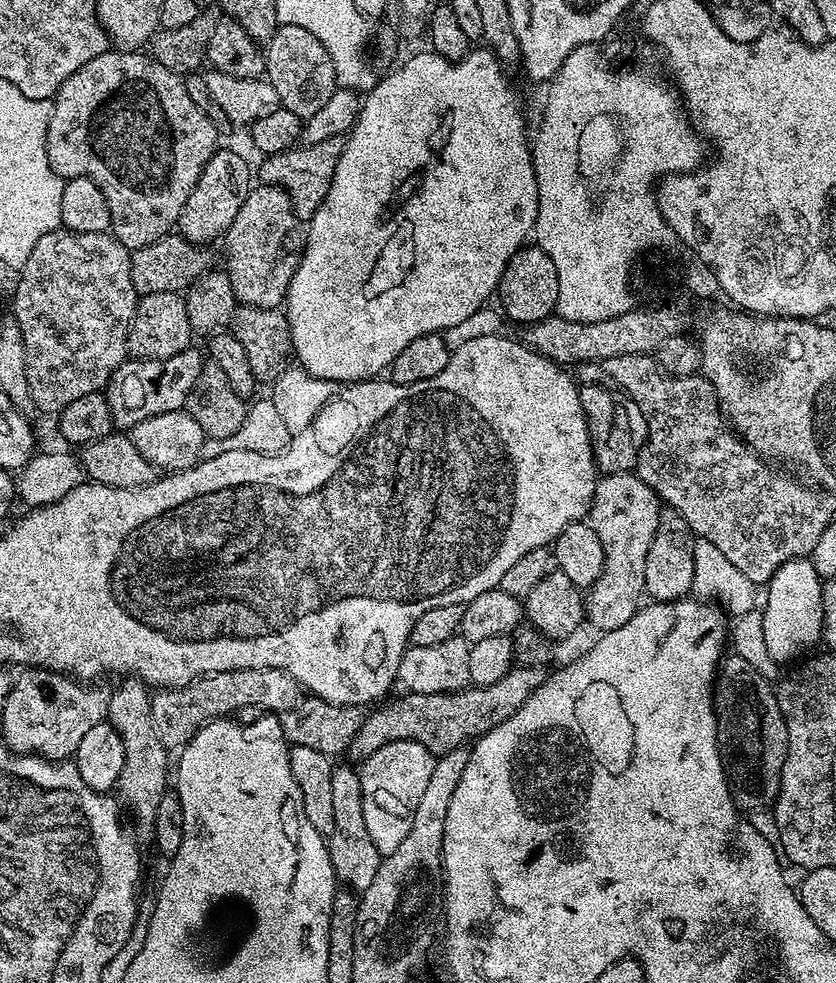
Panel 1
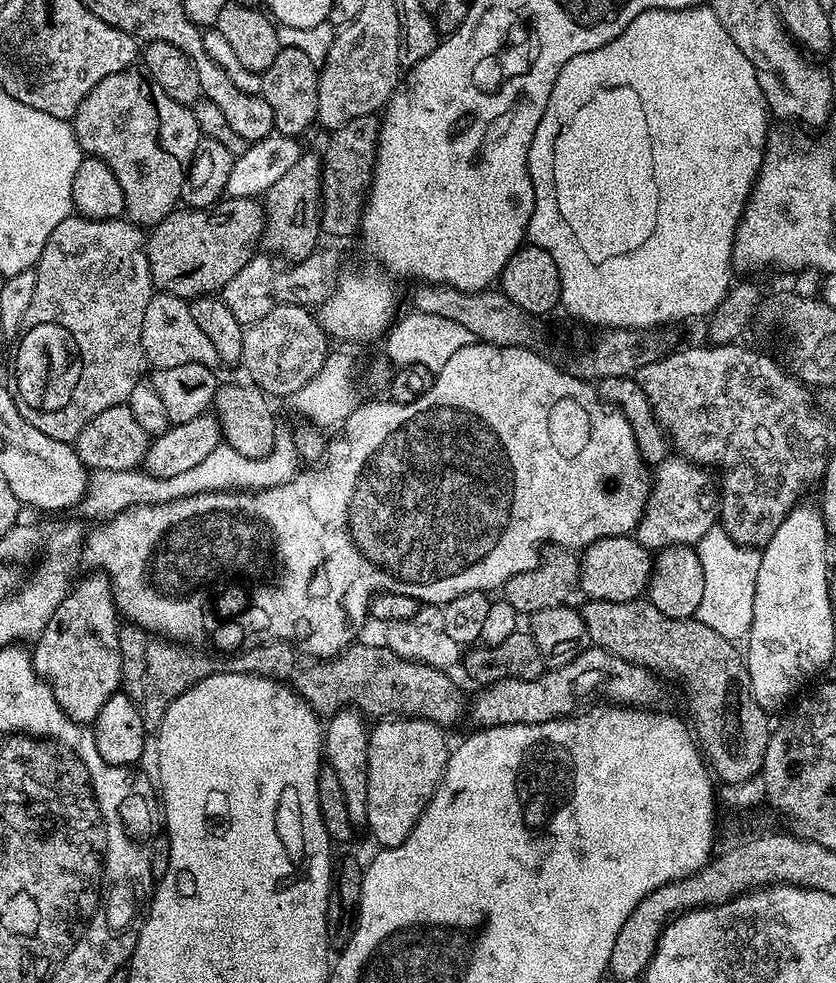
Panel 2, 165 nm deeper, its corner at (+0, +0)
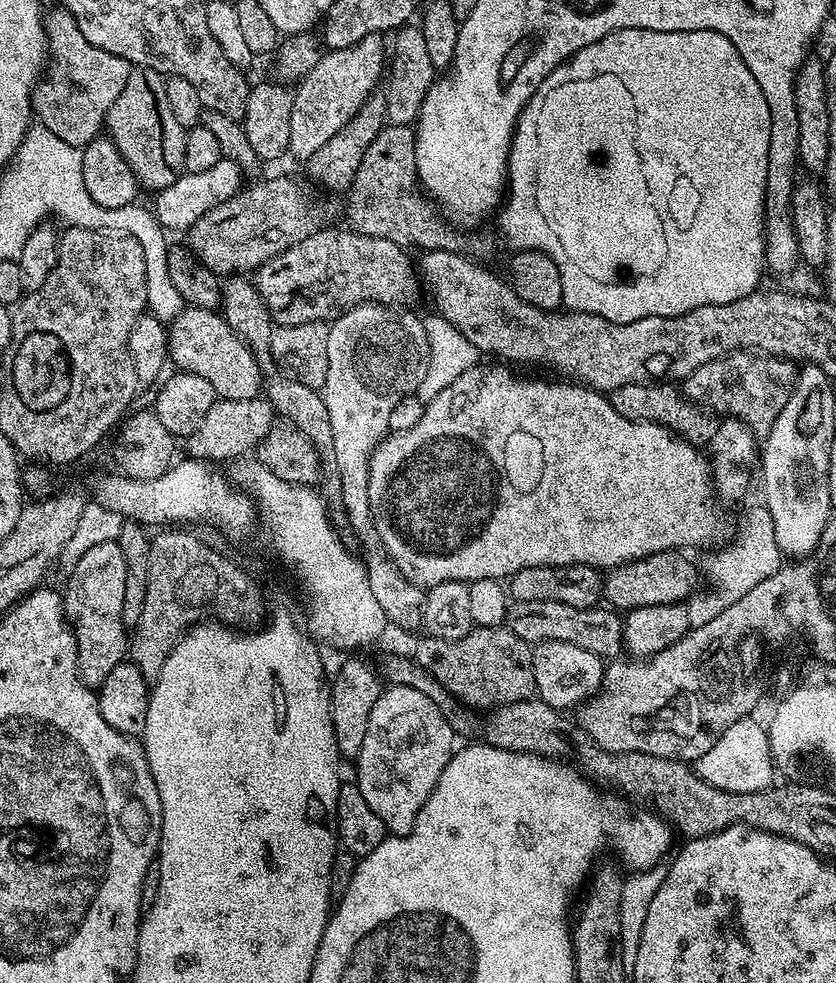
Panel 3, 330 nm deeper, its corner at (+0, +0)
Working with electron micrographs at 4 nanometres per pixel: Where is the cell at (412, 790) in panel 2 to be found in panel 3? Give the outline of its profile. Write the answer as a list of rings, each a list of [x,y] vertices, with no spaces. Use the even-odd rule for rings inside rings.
[[[393,684],[381,691],[370,722],[366,722],[366,738],[354,758],[354,783],[362,790],[366,806],[382,818],[385,829],[393,836],[408,836],[418,818],[418,810],[430,798],[446,762],[452,756],[454,729],[438,706],[422,690]]]

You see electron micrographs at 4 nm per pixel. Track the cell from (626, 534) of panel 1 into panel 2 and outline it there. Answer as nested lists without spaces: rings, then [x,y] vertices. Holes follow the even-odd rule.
[[[679,454],[669,455],[668,459],[655,465],[652,490],[638,522],[634,538],[649,550],[671,548],[674,544],[696,546],[704,534],[718,524],[718,484],[707,467],[697,466]]]

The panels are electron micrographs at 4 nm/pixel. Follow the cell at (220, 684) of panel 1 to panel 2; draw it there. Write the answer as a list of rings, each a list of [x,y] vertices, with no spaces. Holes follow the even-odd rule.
[[[160,638],[153,639],[148,645],[146,650],[146,686],[144,695],[139,701],[140,711],[144,714],[145,729],[159,729],[170,702],[174,702],[174,698],[178,698],[178,694],[182,694],[202,678],[213,676],[215,672],[241,672],[251,676],[269,676],[272,680],[283,681],[285,678],[291,677],[298,668],[298,663],[296,664],[297,649],[282,640],[257,644],[255,648],[244,648],[227,658],[220,659],[224,661],[203,660],[198,653],[187,652],[184,648],[187,647],[176,642],[165,642]]]

